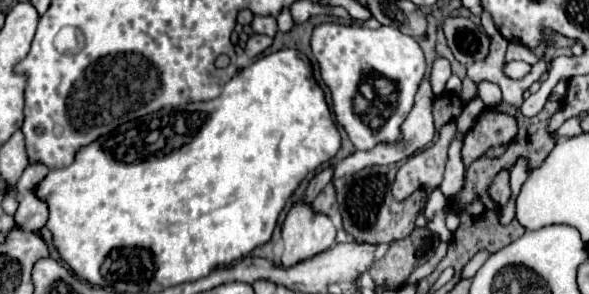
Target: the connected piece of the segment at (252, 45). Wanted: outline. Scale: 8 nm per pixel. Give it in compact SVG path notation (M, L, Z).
M253 34L253 36L247 40L247 44L245 44L245 54L247 54L249 58L256 58L261 55L261 52L263 52L265 48L269 48L272 43L273 39L269 38L269 36Z

